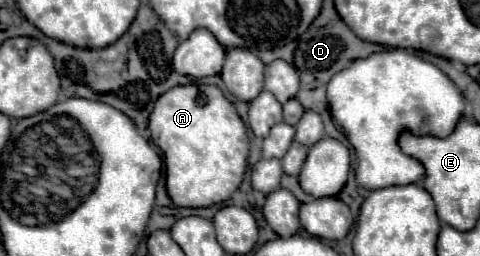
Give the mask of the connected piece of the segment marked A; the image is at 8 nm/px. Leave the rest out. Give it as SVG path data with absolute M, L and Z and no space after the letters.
M179 85L163 93L155 101L155 107L149 115L149 131L151 131L151 141L163 151L165 173L167 173L167 193L177 207L211 207L211 205L223 203L241 185L245 167L247 167L247 155L249 155L247 131L233 103L221 93L219 87Z

